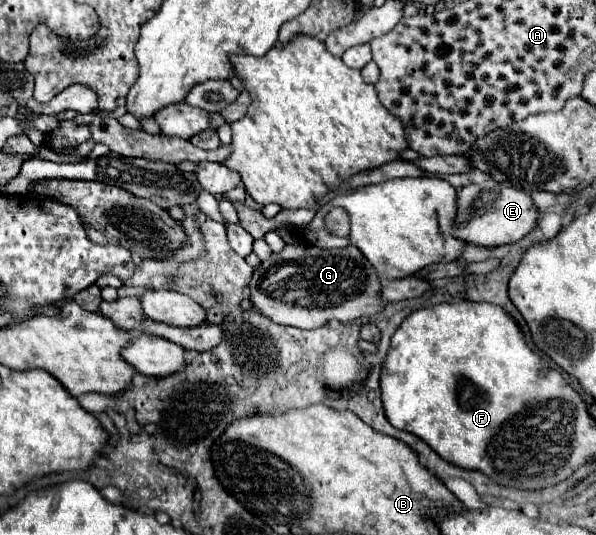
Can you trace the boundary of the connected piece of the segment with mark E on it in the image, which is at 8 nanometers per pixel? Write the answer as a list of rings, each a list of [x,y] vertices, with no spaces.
[[[497,180],[483,184],[469,184],[457,192],[459,208],[455,218],[455,236],[477,246],[503,246],[521,240],[537,226],[539,208],[533,198],[523,190],[513,190],[513,186],[501,186]]]

